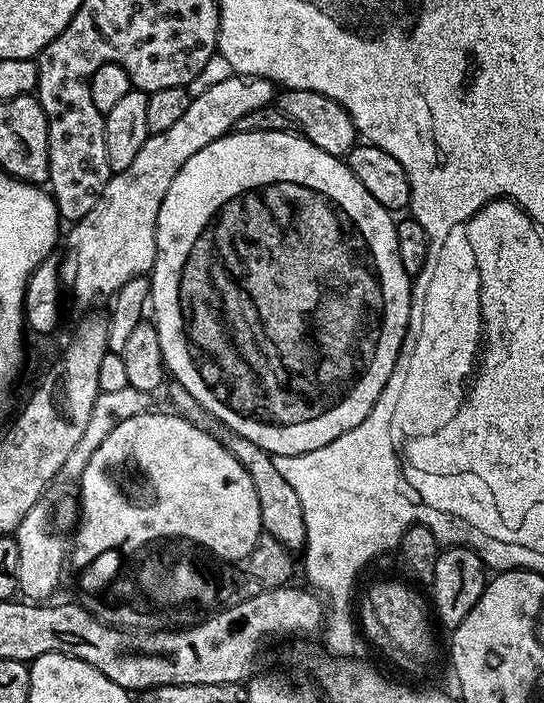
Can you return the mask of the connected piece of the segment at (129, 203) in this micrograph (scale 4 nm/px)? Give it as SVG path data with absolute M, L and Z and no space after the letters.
M233 74L224 82L215 83L210 90L192 98L186 114L170 130L151 133L126 170L113 172L106 190L94 202L94 210L75 221L66 232L68 249L62 252L62 272L65 277L72 276L72 296L78 303L92 304L103 296L111 298L130 278L151 273L156 261L156 219L170 182L198 150L229 135L238 118L250 114L250 110L269 107L274 100L272 91L272 81L261 76Z

